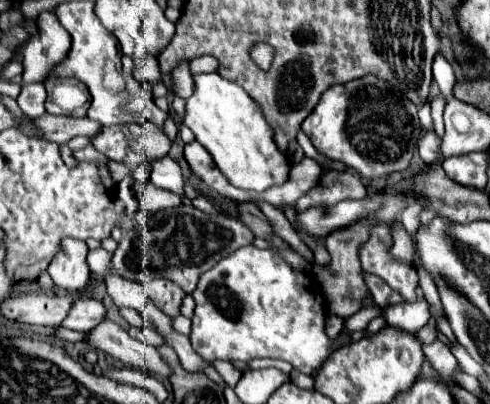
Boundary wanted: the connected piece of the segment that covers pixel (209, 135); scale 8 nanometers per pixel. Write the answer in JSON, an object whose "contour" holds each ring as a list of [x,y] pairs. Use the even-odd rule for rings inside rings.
{"contour":[[[219,73],[193,75],[195,91],[187,99],[183,123],[193,131],[195,139],[211,153],[227,181],[239,189],[263,193],[273,185],[289,179],[291,163],[277,149],[273,131],[263,117],[259,105],[233,81],[223,79]]]}

